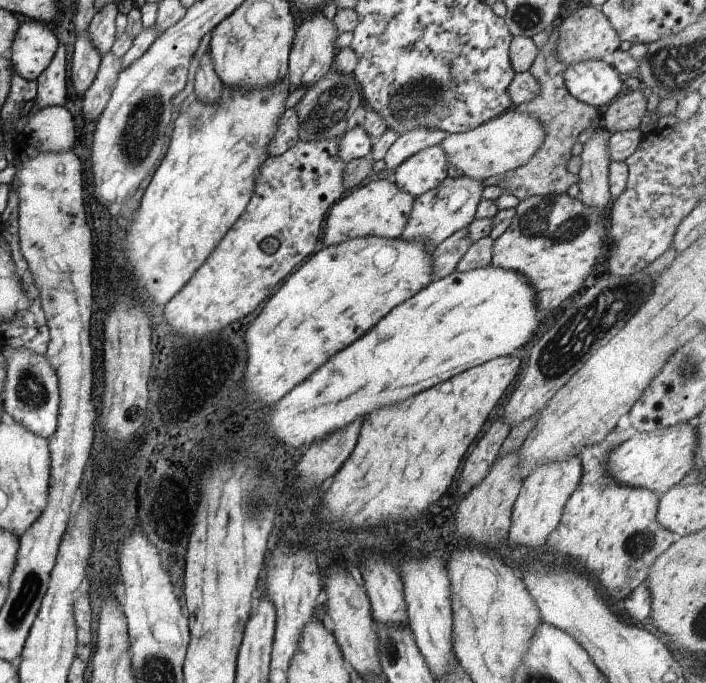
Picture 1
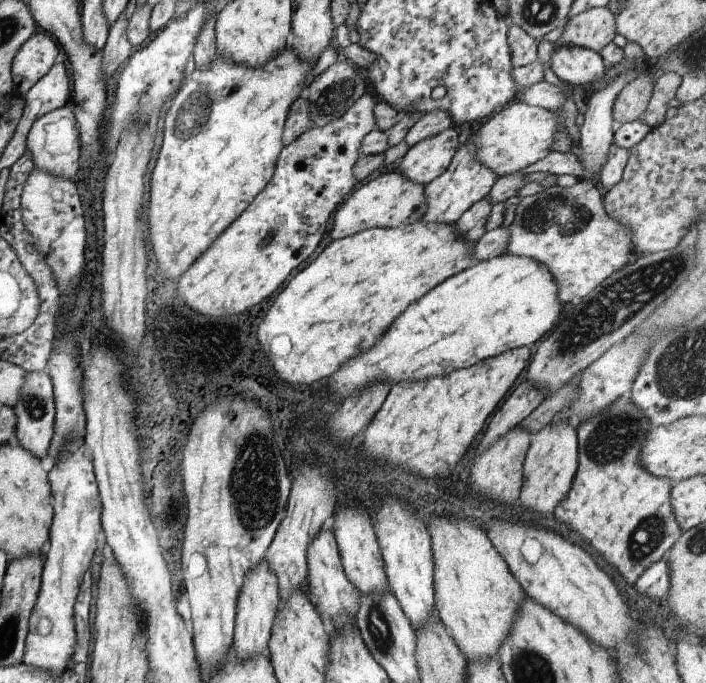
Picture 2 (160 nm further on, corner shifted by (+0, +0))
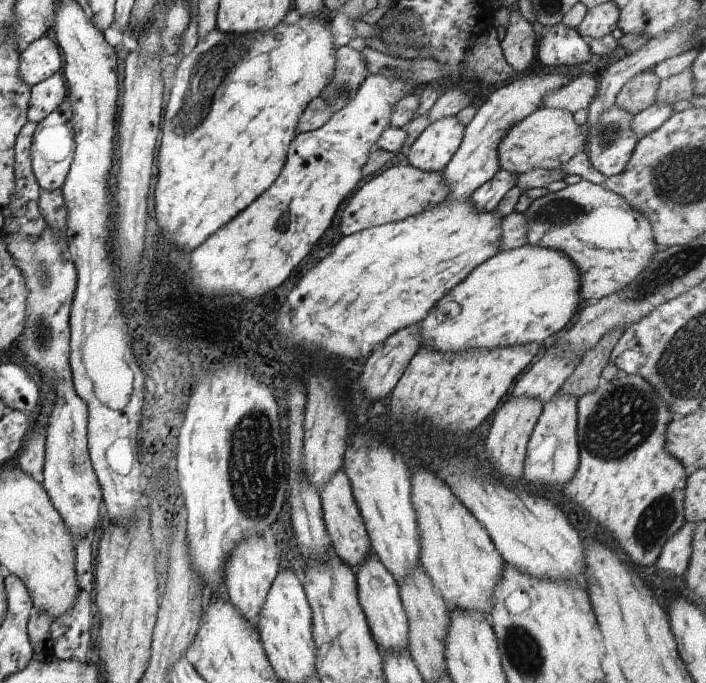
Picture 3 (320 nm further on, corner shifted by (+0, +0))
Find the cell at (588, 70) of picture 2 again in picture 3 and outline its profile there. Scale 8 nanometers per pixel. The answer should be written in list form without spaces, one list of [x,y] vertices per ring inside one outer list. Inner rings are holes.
[[[562,23],[546,27],[538,42],[536,60],[546,66],[576,66],[592,60],[592,50],[585,38]]]

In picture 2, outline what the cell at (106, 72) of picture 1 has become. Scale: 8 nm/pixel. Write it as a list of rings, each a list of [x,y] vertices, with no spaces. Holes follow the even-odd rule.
[[[124,10],[109,28],[106,44],[102,48],[103,71],[106,79],[110,78],[118,66],[134,52],[127,37],[128,23]]]

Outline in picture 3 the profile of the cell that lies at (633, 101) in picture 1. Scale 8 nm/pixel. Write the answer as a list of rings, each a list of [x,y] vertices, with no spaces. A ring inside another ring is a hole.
[[[652,69],[628,80],[617,96],[616,106],[628,114],[638,115],[656,103],[660,78]]]

